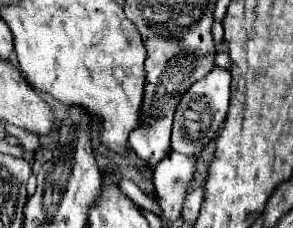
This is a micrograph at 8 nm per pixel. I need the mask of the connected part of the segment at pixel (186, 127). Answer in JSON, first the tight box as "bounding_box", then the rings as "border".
{"bounding_box":[171,68,231,156],"border":[[[213,68],[203,80],[195,82],[181,98],[175,120],[173,120],[173,132],[171,132],[171,150],[185,154],[185,156],[199,156],[209,142],[215,138],[217,128],[221,128],[221,122],[225,120],[227,108],[229,108],[229,96],[231,96],[231,76],[225,68]]]}

